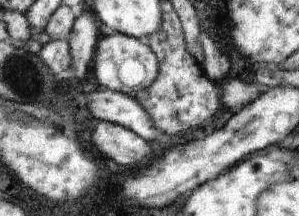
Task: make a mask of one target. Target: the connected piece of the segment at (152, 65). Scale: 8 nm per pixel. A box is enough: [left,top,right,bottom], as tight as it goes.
[92,32,159,96]

